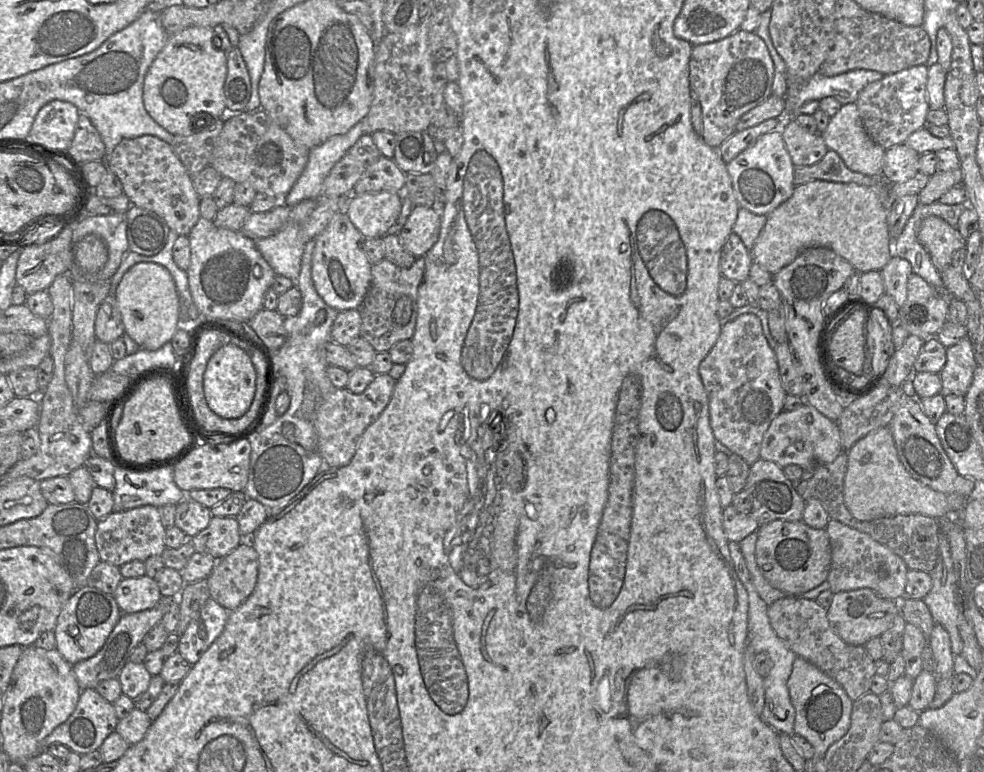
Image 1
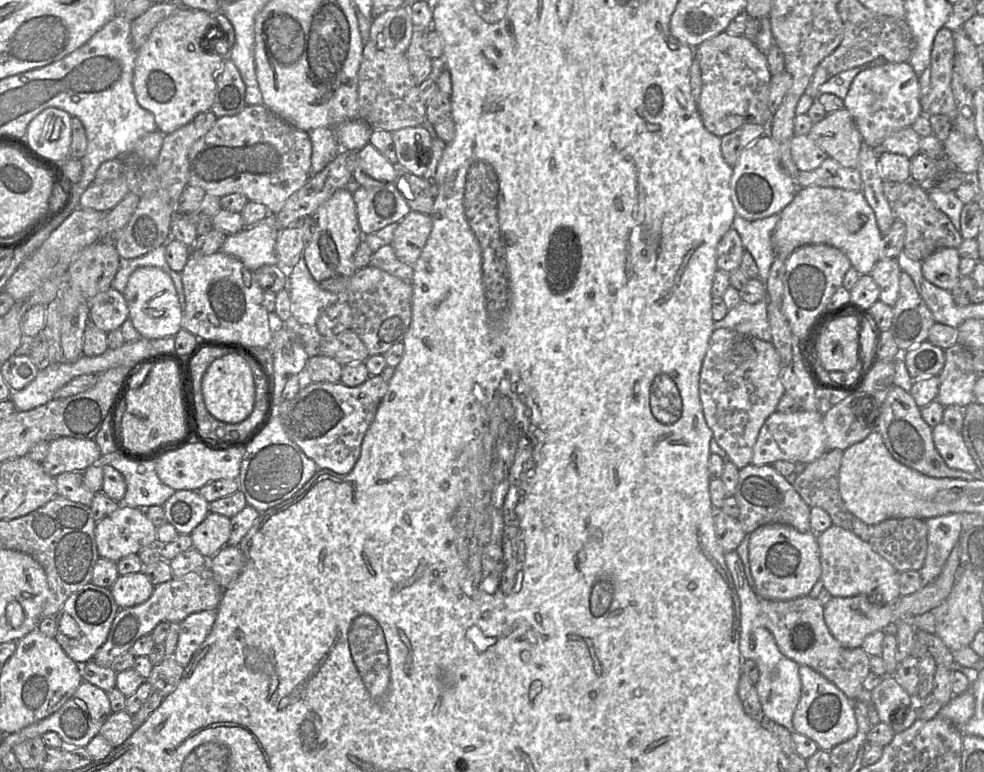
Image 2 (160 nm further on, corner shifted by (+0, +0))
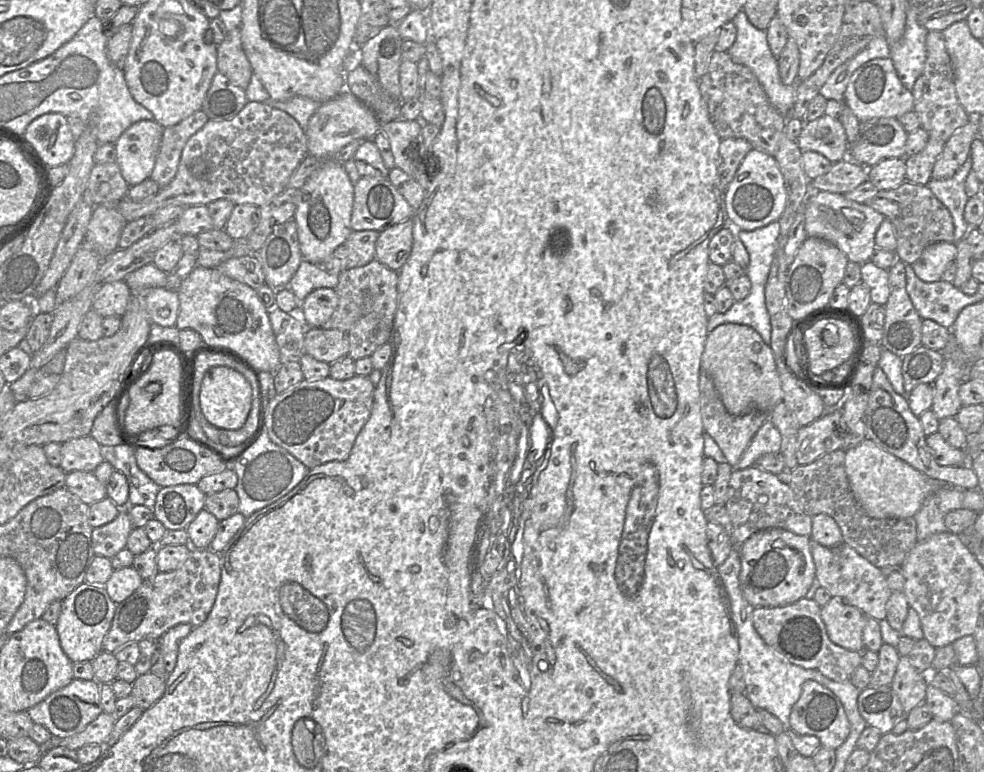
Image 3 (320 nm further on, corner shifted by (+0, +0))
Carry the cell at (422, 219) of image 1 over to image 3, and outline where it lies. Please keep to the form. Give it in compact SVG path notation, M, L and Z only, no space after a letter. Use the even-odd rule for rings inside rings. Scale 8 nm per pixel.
M407 219L379 233L375 243L375 259L398 271L410 256L413 245L413 221Z

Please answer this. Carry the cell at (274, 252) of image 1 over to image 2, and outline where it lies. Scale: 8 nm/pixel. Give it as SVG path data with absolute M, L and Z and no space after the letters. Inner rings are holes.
M270 213L251 227L225 238L221 251L239 259L250 271L263 265L277 265L275 253L279 235L276 214Z

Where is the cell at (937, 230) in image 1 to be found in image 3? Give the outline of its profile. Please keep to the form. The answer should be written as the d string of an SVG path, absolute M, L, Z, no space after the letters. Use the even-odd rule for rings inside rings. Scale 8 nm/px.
M904 181L899 187L879 190L866 205L885 216L895 229L896 255L905 264L912 265L923 250L937 242L954 242L954 223L949 210L940 202L927 185Z

